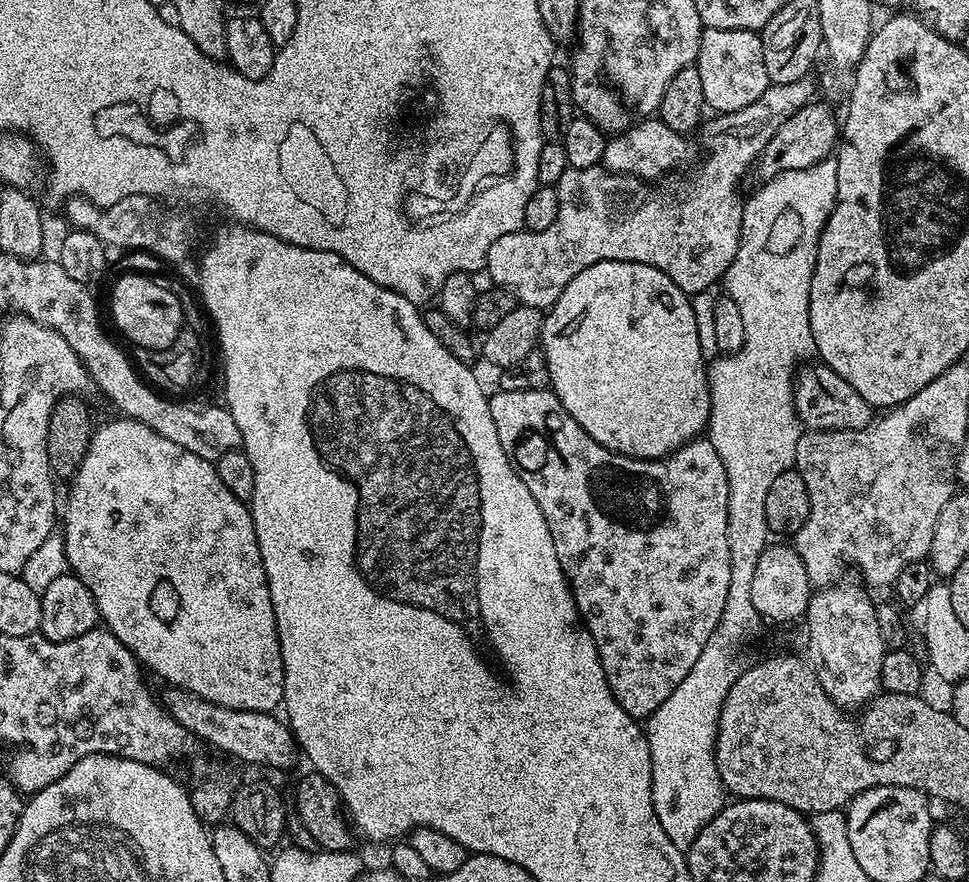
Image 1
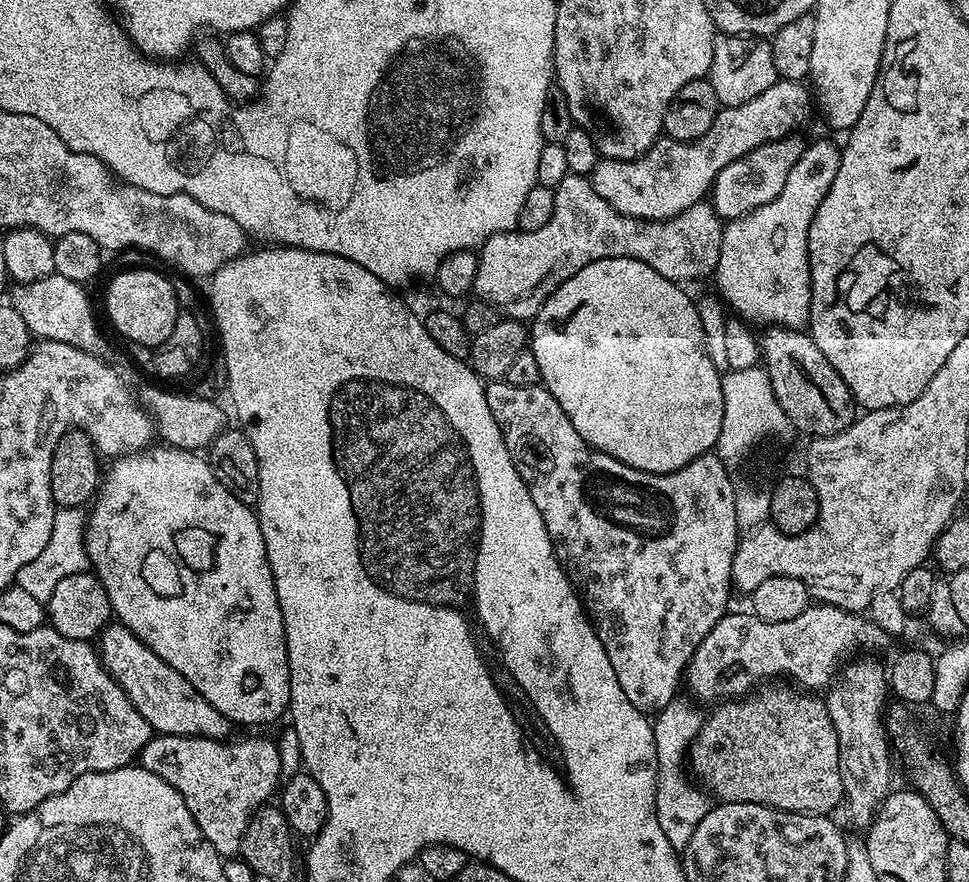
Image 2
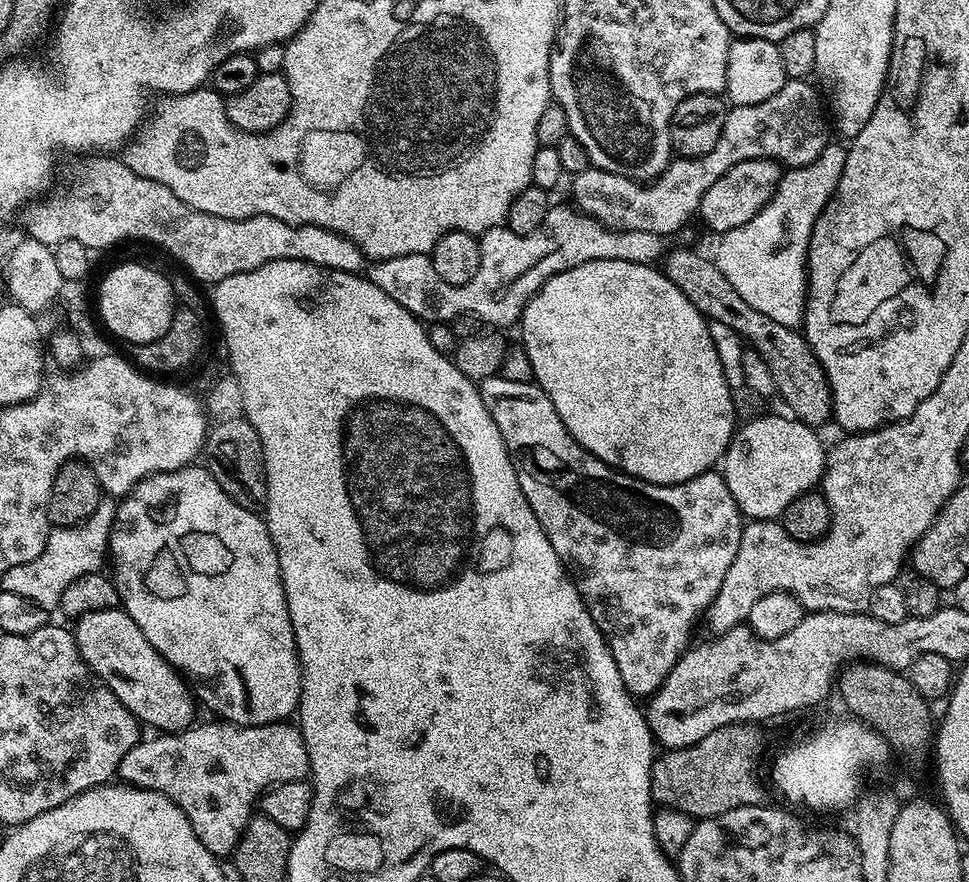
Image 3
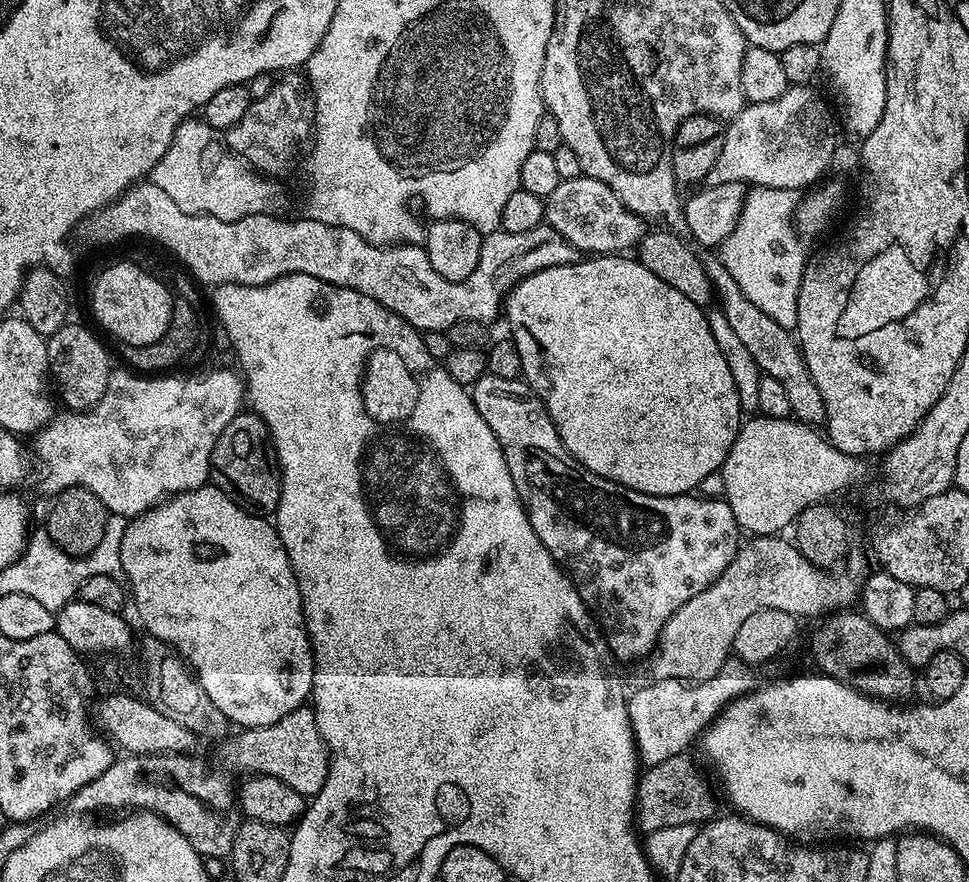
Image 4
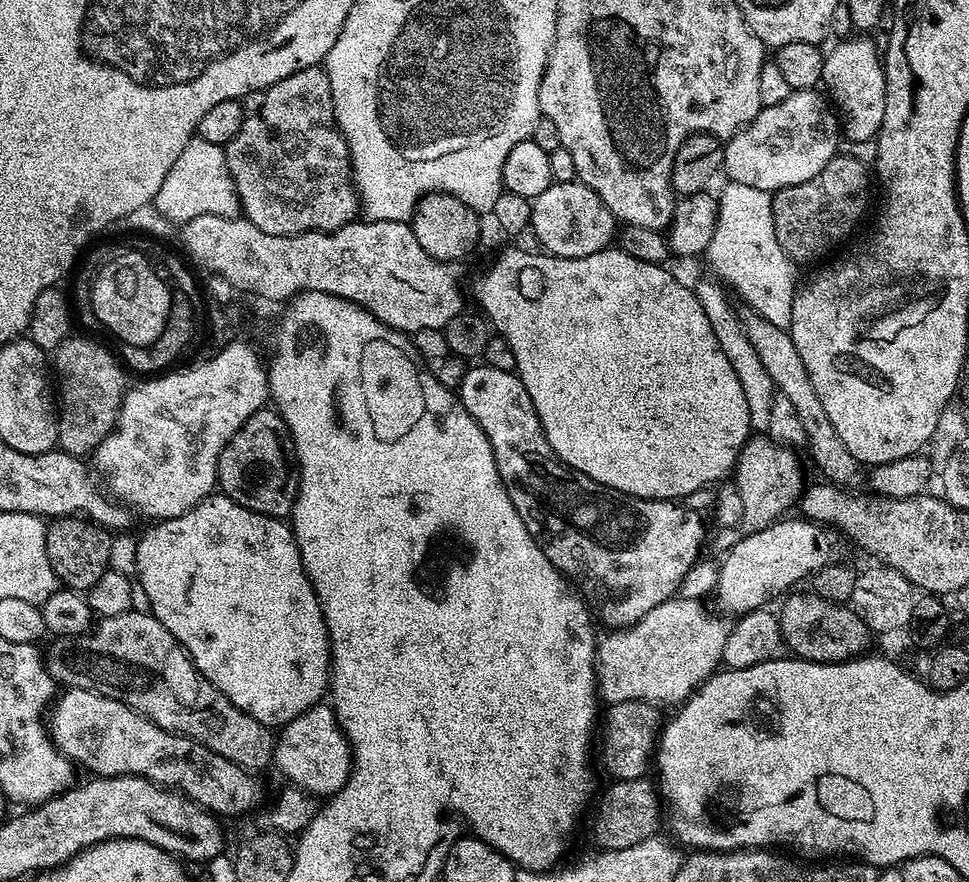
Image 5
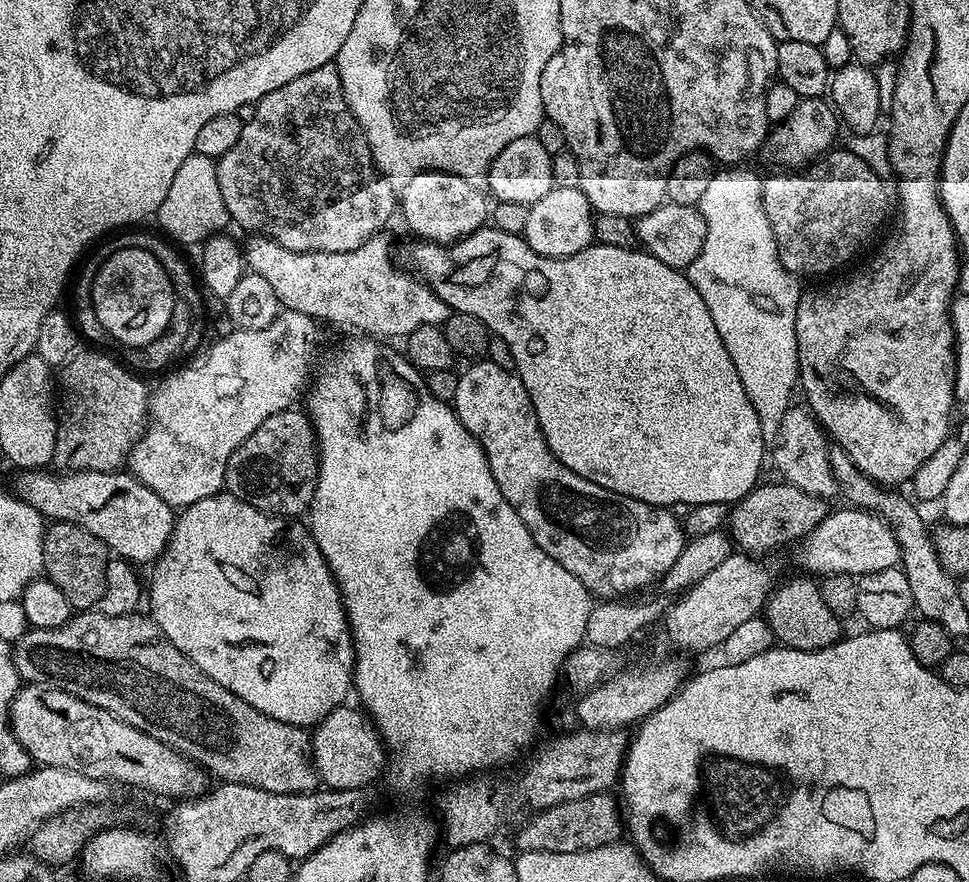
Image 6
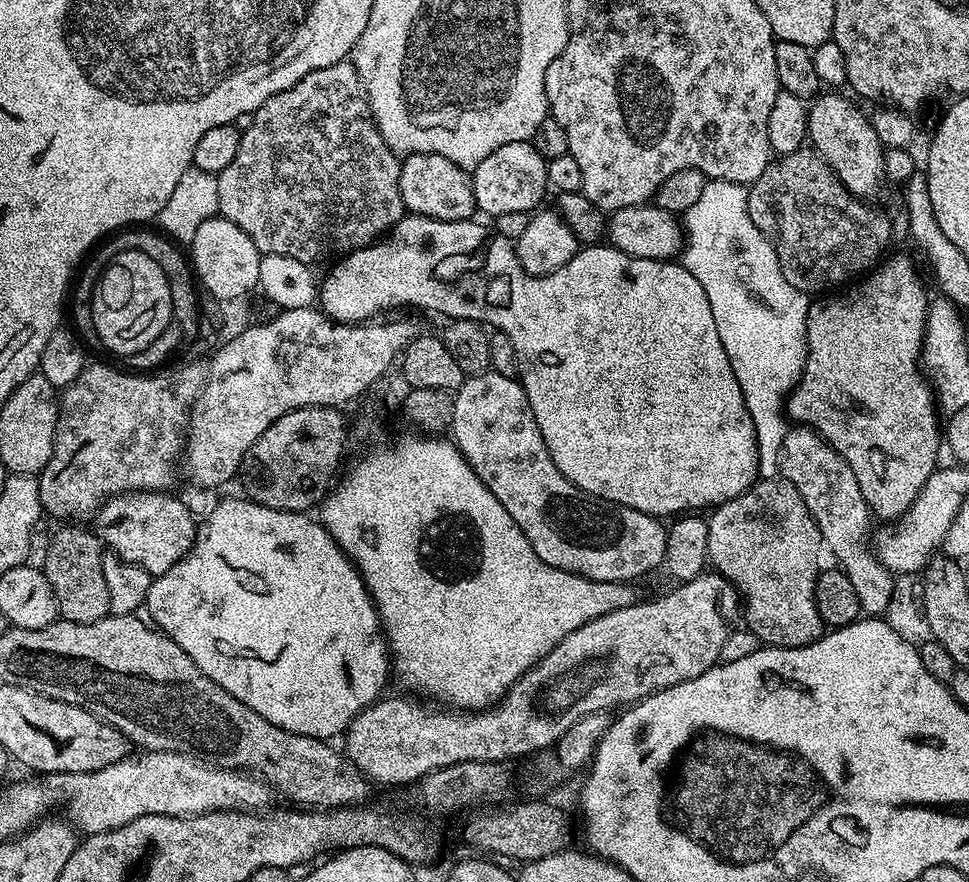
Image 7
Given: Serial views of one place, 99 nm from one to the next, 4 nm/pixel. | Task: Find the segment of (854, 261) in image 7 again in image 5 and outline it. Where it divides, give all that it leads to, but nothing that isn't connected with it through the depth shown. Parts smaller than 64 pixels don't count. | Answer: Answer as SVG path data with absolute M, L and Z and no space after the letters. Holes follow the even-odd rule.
M838 154L810 182L798 182L798 186L784 188L773 195L774 234L778 234L778 246L782 246L793 262L803 266L833 255L831 252L851 234L868 206L868 176L870 180L867 165Z

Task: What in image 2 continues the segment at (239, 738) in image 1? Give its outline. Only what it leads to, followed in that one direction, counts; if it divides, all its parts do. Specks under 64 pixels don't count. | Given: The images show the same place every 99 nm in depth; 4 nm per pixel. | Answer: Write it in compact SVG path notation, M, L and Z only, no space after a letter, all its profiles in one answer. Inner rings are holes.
M119 622L109 623L108 627L98 637L98 651L100 661L105 670L122 686L126 698L146 718L153 733L161 736L201 736L202 738L214 738L215 740L227 740L233 735L234 725L226 718L174 666L166 666L158 654L146 642L139 640L128 627Z

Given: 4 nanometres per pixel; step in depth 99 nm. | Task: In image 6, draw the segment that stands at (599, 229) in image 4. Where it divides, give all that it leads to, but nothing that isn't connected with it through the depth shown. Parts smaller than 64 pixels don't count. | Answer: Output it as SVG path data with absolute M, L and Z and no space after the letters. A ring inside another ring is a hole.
M553 186L550 194L530 205L530 215L523 232L525 242L540 256L562 258L592 247L596 238L596 221L591 202L582 189Z

